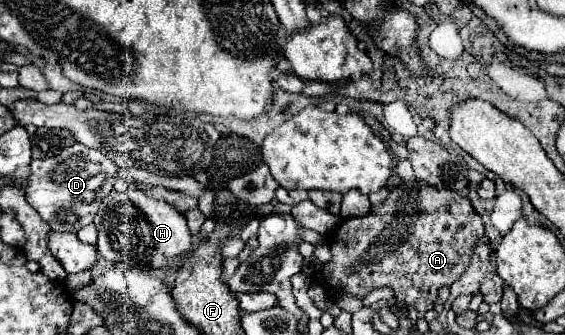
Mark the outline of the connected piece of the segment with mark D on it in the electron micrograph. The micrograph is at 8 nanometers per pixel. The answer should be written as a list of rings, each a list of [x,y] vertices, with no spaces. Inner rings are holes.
[[[72,145],[56,157],[32,159],[30,177],[22,187],[26,201],[38,211],[38,215],[50,225],[52,231],[76,233],[78,229],[92,223],[102,197],[110,193],[118,175],[118,165],[100,149],[90,149],[86,145]],[[86,161],[86,165],[82,165]]]

